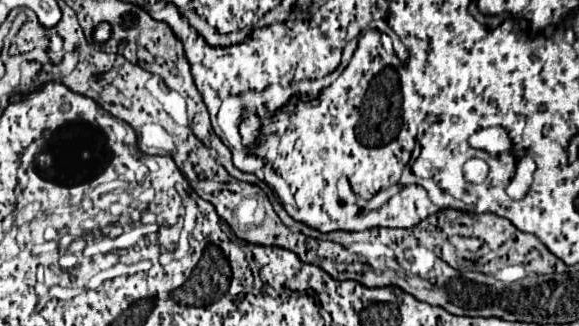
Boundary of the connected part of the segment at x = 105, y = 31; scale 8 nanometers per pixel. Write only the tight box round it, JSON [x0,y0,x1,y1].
[92,25,112,45]

